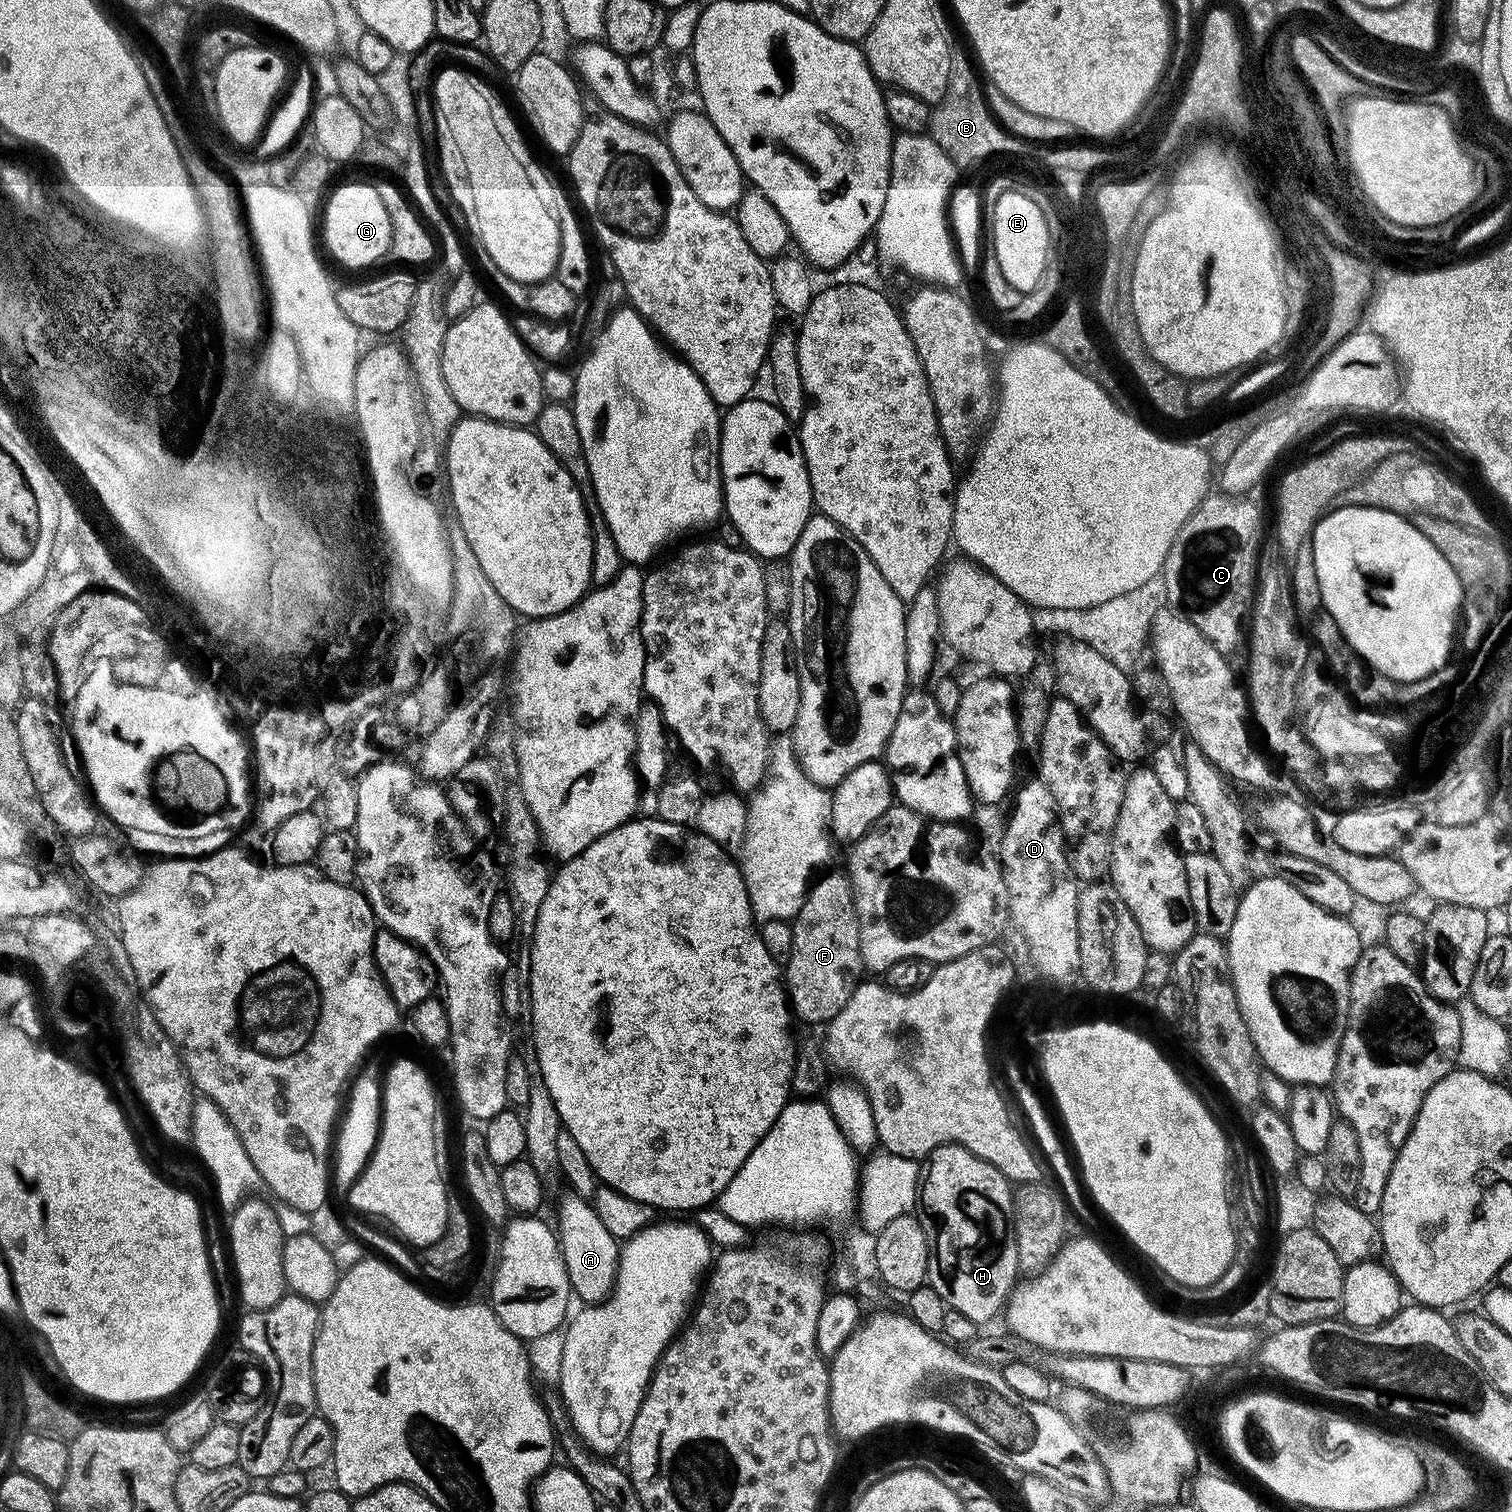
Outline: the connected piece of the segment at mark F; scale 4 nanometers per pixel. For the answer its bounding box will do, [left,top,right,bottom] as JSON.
[782,870,862,1026]

